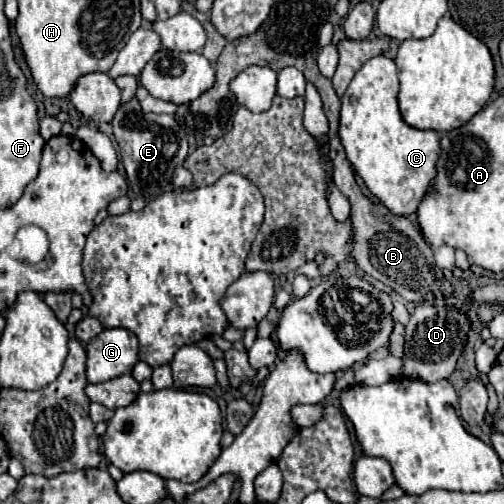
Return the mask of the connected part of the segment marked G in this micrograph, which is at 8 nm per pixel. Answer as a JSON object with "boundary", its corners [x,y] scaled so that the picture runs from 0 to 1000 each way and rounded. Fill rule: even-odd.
{"boundary":[[[208,653],[173,681],[173,756],[200,760],[260,740],[272,720],[272,669],[252,653]]]}

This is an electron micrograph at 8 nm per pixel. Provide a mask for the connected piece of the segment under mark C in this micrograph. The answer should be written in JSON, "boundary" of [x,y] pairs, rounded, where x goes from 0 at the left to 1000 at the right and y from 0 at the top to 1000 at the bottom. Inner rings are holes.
{"boundary":[[[752,109],[732,117],[692,165],[677,192],[677,244],[681,292],[704,343],[720,355],[728,375],[780,423],[819,427],[835,395],[863,375],[871,268],[863,260],[835,260],[812,252],[788,208],[792,157],[780,117]]]}

